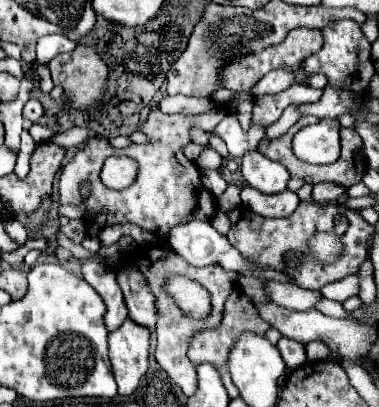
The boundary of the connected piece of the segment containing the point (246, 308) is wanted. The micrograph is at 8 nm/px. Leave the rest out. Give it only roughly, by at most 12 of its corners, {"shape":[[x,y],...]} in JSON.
{"shape":[[240,287],[224,303],[222,323],[192,337],[192,363],[226,367],[242,331],[268,325]]}

